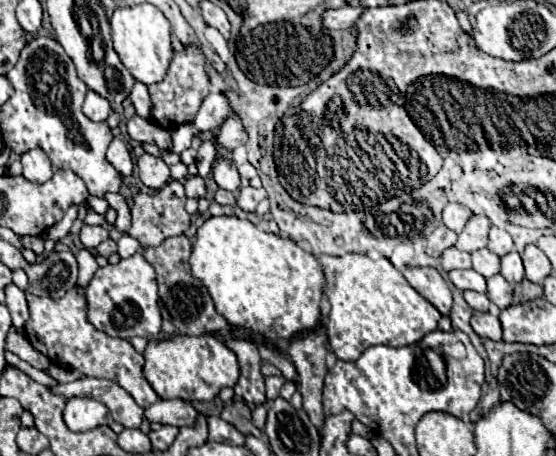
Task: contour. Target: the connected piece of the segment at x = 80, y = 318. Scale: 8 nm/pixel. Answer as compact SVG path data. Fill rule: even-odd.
M76 286L76 288L68 290L64 298L58 298L58 300L40 298L40 296L32 296L32 294L26 294L26 298L28 298L28 306L30 306L30 320L26 324L26 338L30 340L30 344L36 350L46 354L52 362L62 364L62 366L72 366L86 376L116 380L144 408L158 402L158 394L146 382L144 372L142 372L144 370L144 356L138 354L128 340L112 338L112 336L96 330L88 322L84 288ZM122 358L124 358L124 374L120 374Z

